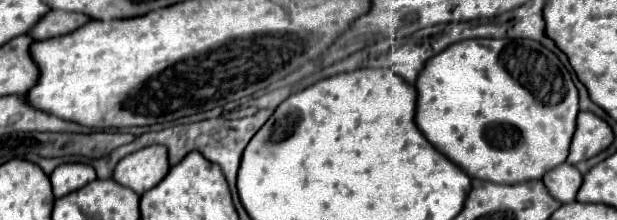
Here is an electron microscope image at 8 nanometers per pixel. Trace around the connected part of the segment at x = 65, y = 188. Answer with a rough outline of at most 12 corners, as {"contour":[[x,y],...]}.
{"contour":[[62,163],[50,175],[54,197],[96,179],[86,163]]}

